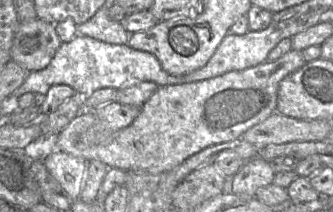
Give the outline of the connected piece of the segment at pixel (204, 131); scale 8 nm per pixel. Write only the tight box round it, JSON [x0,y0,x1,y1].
[55,50,305,174]

